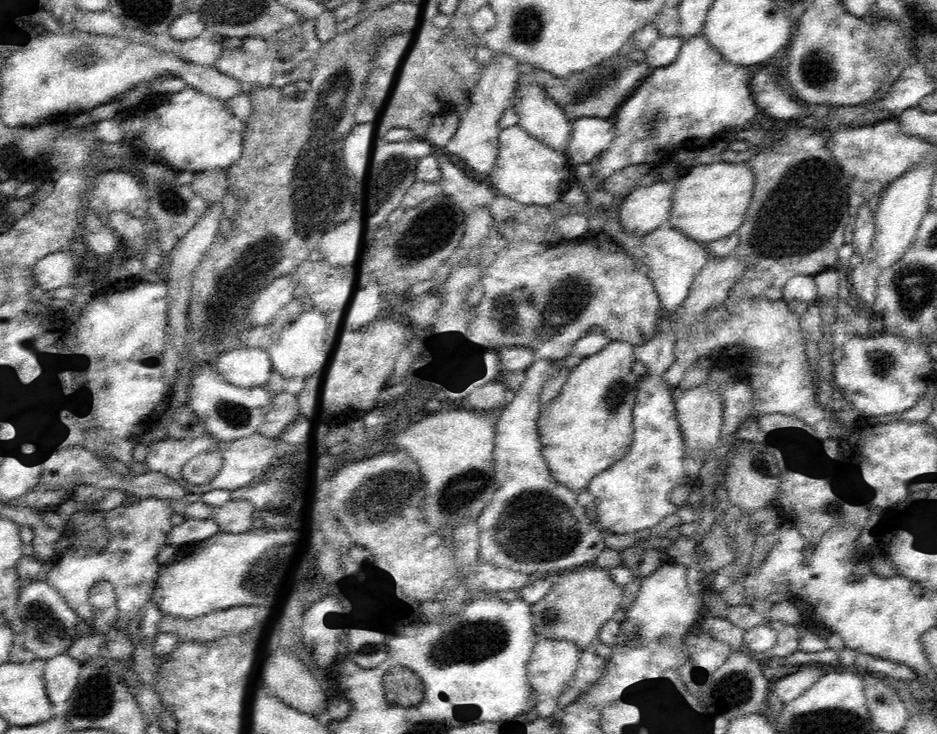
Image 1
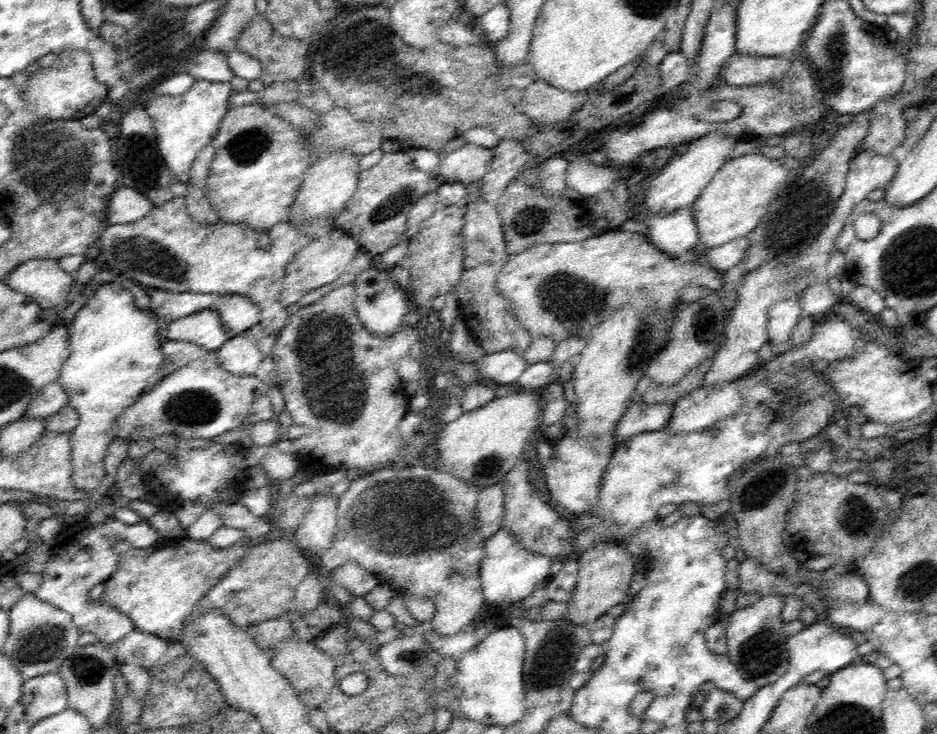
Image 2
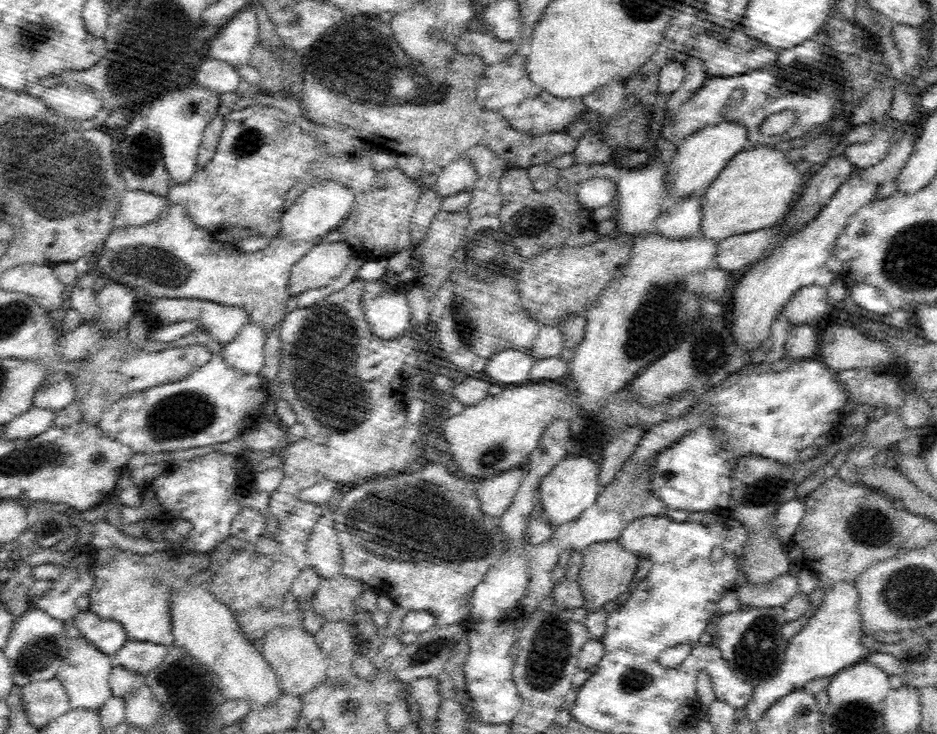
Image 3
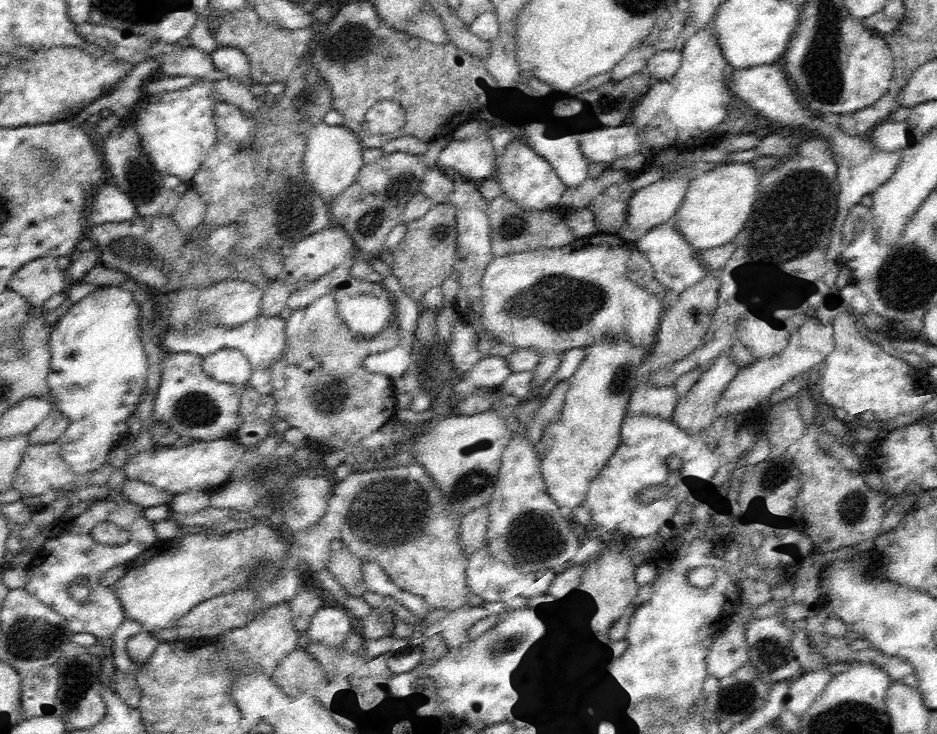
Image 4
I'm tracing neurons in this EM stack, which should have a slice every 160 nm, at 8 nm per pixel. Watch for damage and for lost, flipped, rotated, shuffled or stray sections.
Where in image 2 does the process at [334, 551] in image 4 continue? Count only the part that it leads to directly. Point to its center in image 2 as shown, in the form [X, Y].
[357, 580]

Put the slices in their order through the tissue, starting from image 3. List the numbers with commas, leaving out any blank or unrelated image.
3, 2, 4, 1

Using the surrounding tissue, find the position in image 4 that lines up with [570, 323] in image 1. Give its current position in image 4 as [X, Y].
[570, 329]

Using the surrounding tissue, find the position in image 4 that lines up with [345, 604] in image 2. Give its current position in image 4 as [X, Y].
[336, 608]

